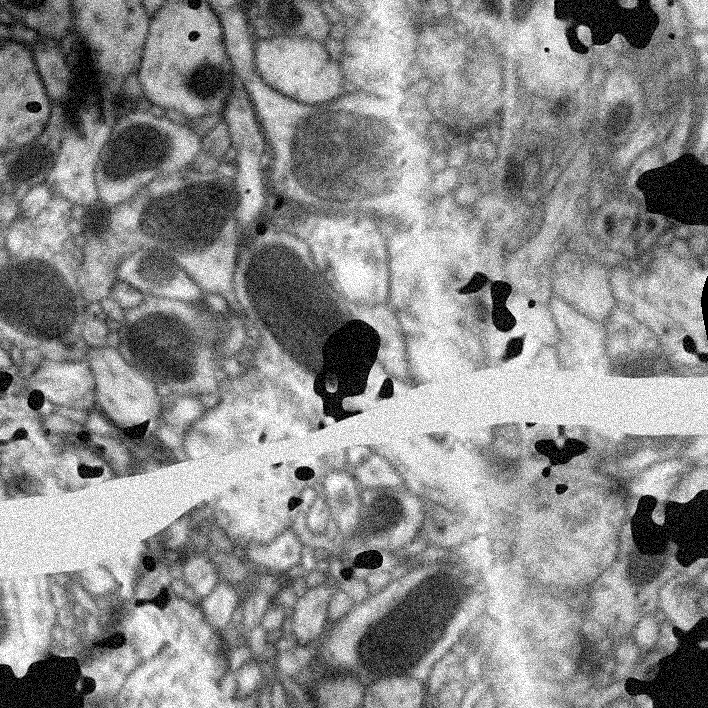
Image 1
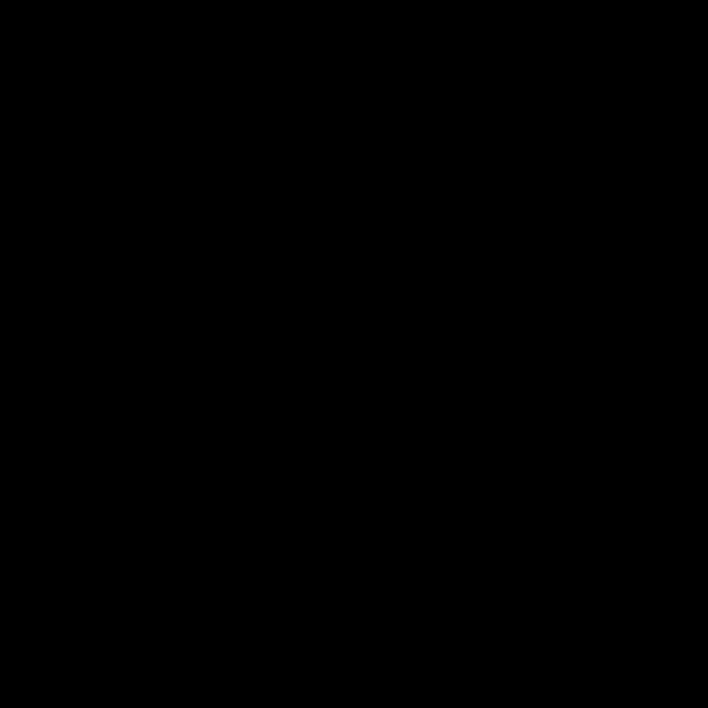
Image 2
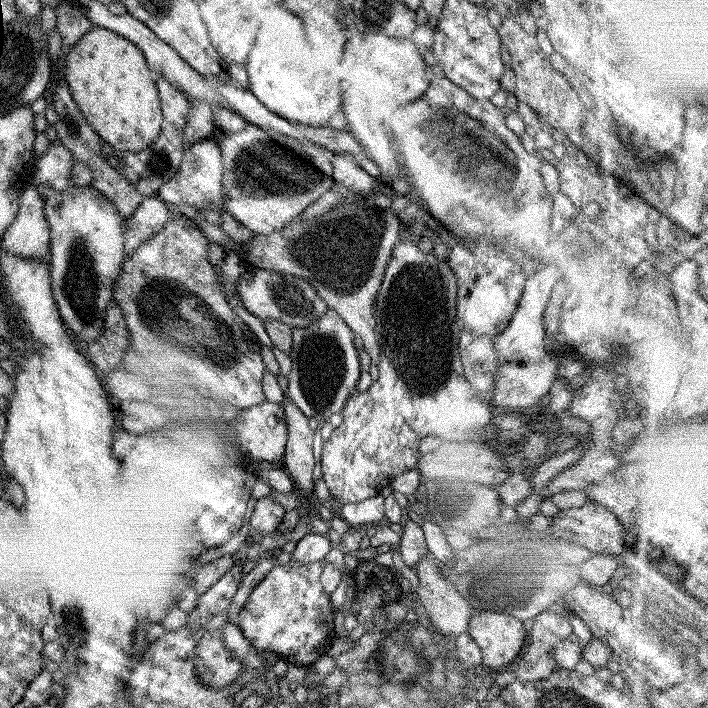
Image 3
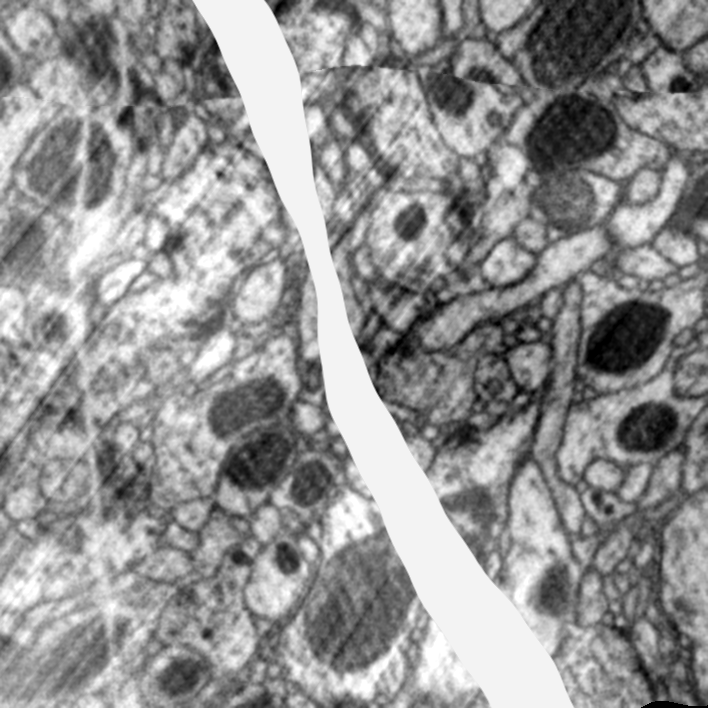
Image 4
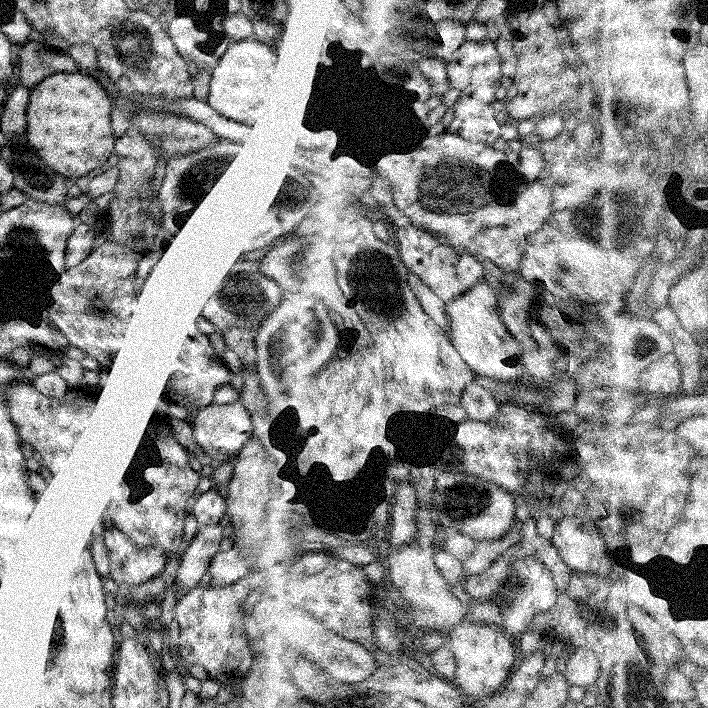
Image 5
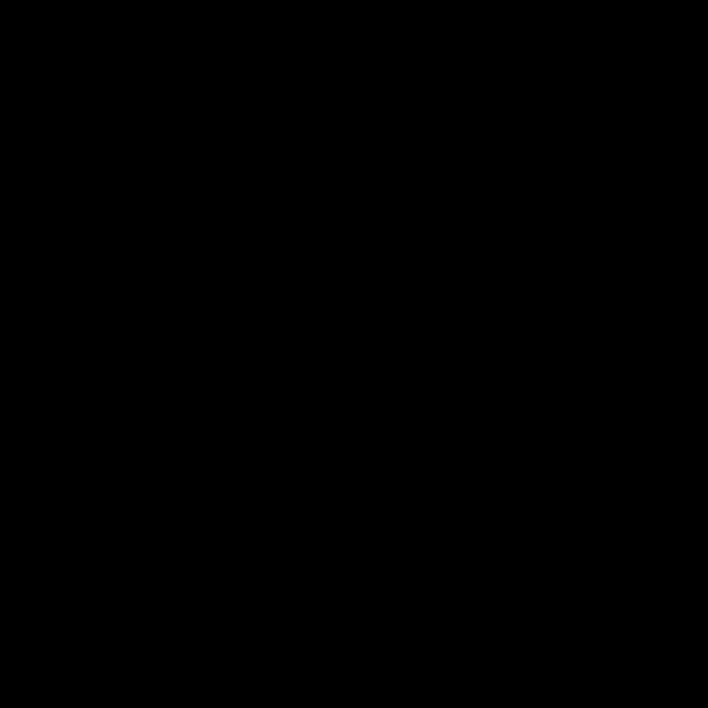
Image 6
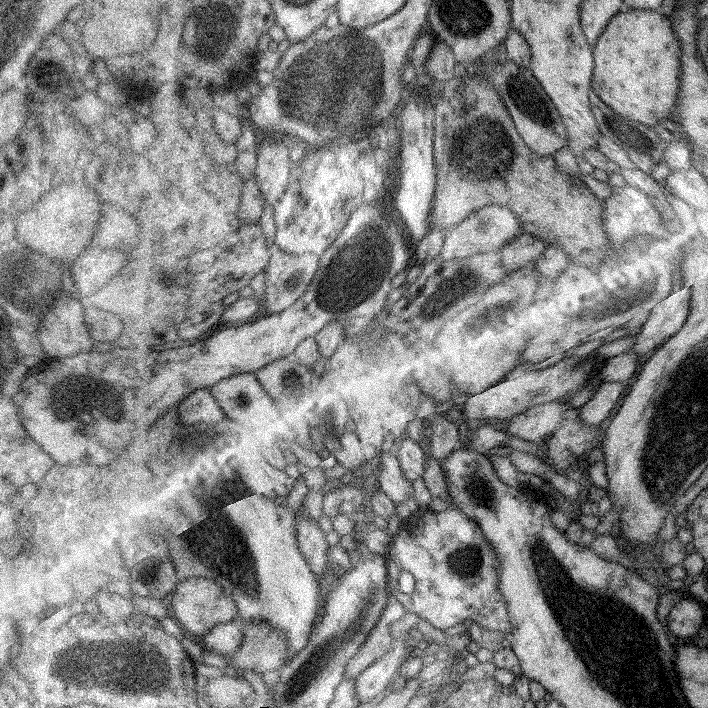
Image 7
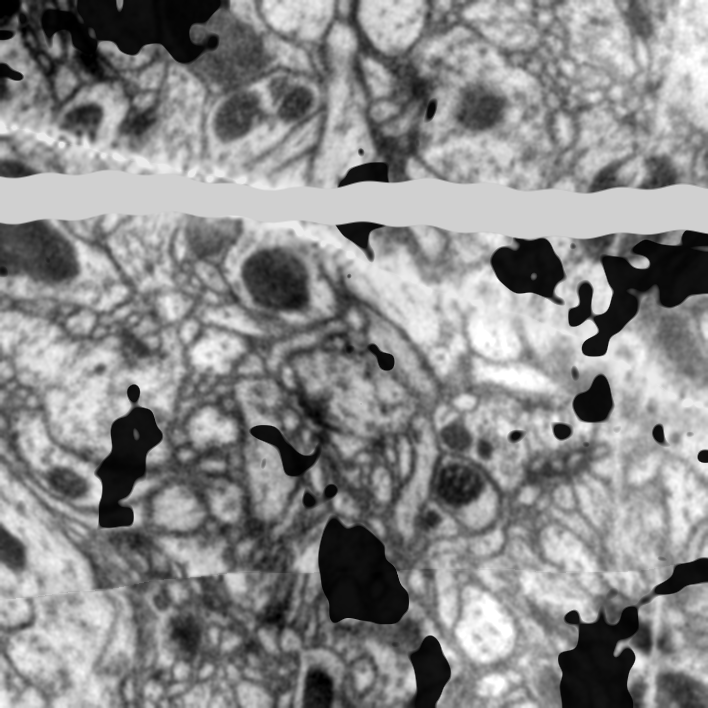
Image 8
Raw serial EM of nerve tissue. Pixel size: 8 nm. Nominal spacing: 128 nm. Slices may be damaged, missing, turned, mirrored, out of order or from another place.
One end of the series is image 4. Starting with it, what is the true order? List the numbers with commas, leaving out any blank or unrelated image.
4, 8, 5, 3, 1, 7

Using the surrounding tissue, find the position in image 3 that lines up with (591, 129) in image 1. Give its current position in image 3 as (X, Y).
(699, 165)

